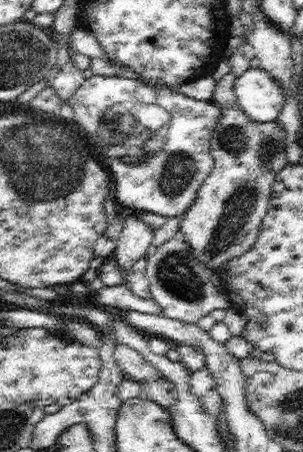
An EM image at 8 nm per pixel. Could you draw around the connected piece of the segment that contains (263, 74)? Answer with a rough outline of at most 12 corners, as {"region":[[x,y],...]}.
{"region":[[260,67],[237,77],[237,105],[256,122],[276,121],[282,84]]}

